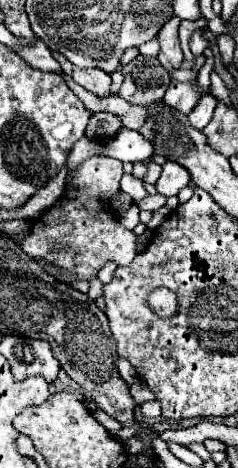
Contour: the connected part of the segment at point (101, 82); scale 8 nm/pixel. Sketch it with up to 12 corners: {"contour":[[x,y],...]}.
{"contour":[[61,53],[53,57],[65,75],[97,97],[109,97],[111,75],[79,69]]}

